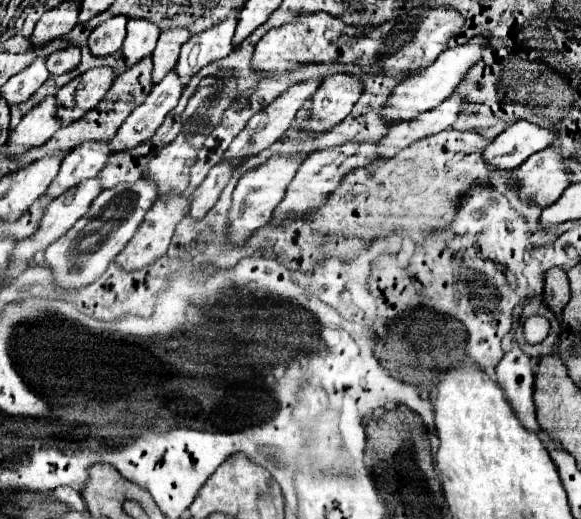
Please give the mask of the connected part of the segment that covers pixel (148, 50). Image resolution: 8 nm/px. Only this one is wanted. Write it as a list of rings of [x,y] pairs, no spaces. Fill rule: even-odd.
[[[128,20],[126,28],[128,34],[122,46],[122,56],[126,60],[126,66],[132,68],[144,56],[150,56],[154,52],[160,28],[156,28],[156,24],[148,24],[148,20]]]

